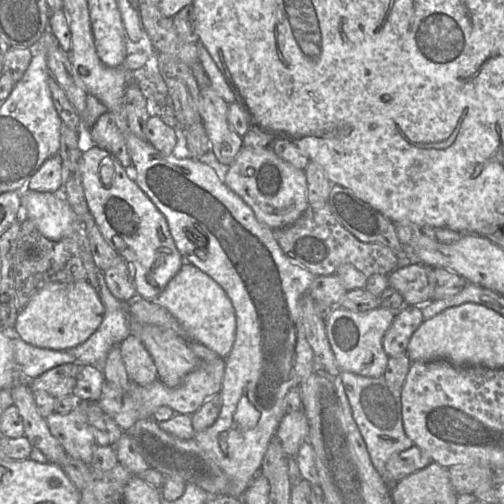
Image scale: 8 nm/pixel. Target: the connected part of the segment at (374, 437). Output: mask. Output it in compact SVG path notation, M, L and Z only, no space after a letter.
M341 371L341 379L371 462L391 489L393 483L387 477L386 463L392 456L414 446L403 427L401 388L390 385L383 376L372 378Z

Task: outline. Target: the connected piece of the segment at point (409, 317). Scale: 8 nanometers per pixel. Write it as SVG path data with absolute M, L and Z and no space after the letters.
M405 305L400 309L382 340L386 354L393 357L406 353L411 336L422 322L421 306Z

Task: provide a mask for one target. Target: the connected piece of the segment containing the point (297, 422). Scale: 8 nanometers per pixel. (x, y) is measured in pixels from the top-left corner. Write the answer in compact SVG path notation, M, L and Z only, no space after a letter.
M302 409L284 415L281 419L275 437L278 437L283 451L289 457L295 457L302 443L307 441L309 423Z

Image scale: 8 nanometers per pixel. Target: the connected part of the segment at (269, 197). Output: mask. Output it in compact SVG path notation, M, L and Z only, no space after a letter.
M243 146L230 165L224 183L253 210L259 222L272 230L293 224L309 207L305 170L280 159L269 147Z

